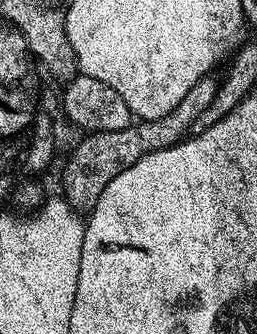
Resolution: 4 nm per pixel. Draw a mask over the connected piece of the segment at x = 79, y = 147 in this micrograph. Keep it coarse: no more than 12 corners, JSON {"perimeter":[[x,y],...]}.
{"perimeter":[[208,74],[167,117],[81,137],[61,171],[63,197],[92,211],[144,155],[173,147],[215,101]]}

